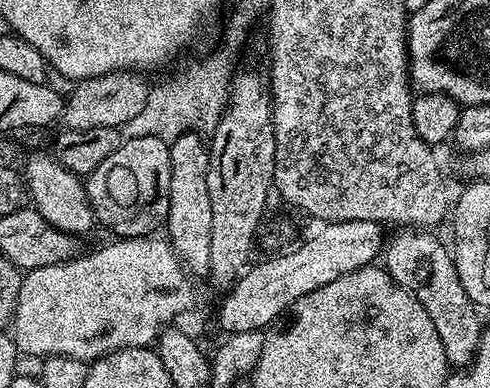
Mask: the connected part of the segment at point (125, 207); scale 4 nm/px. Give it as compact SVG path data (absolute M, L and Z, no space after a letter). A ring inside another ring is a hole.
M155 136L124 139L99 168L87 175L84 186L94 219L117 234L113 236L118 239L144 238L160 231L165 224L171 196L169 143Z

